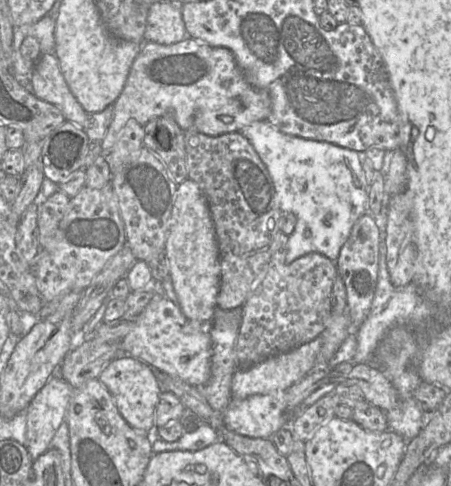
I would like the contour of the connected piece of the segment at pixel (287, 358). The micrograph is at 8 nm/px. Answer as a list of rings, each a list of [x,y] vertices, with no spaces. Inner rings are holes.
[[[318,336],[308,343],[270,357],[256,365],[238,368],[231,382],[231,397],[233,399],[245,399],[252,395],[284,393],[316,367],[320,348],[321,338]]]

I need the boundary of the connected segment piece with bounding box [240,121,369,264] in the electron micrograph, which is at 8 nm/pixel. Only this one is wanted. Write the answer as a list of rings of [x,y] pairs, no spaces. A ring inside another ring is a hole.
[[[268,121],[253,122],[240,132],[265,164],[274,184],[279,210],[282,213],[293,213],[297,217],[296,227],[288,237],[285,263],[290,264],[310,253],[319,253],[336,261],[353,225],[361,215],[368,212],[369,185],[362,169],[362,155],[333,143],[285,134]]]

